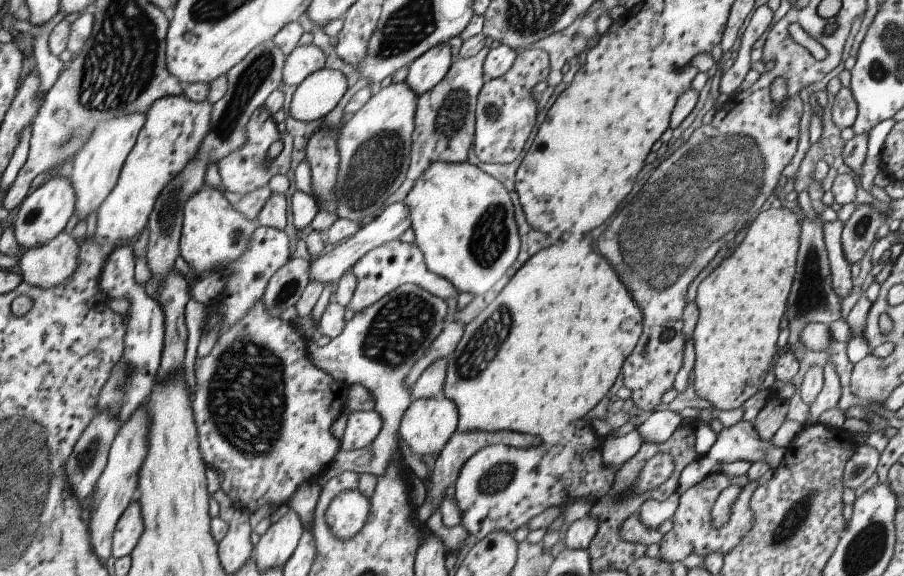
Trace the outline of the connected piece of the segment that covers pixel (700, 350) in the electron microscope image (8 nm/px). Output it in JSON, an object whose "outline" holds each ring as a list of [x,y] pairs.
{"outline":[[[769,208],[760,212],[749,224],[743,240],[715,270],[699,283],[696,288],[695,304],[697,322],[691,334],[693,350],[693,390],[695,396],[707,400],[712,409],[718,411],[739,408],[759,391],[759,386],[771,368],[777,354],[777,333],[784,314],[786,300],[795,274],[799,232],[795,214],[787,208]]]}

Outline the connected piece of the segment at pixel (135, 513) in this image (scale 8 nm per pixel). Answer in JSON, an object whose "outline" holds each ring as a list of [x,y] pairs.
{"outline":[[[133,498],[115,523],[110,552],[110,555],[115,559],[128,555],[143,532],[143,520],[141,520],[141,512],[137,506],[139,504]]]}

